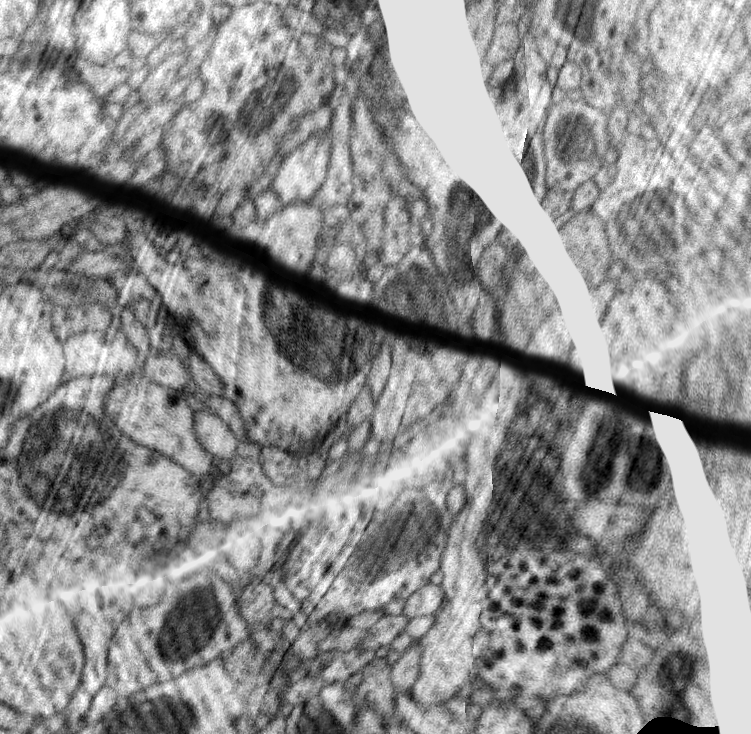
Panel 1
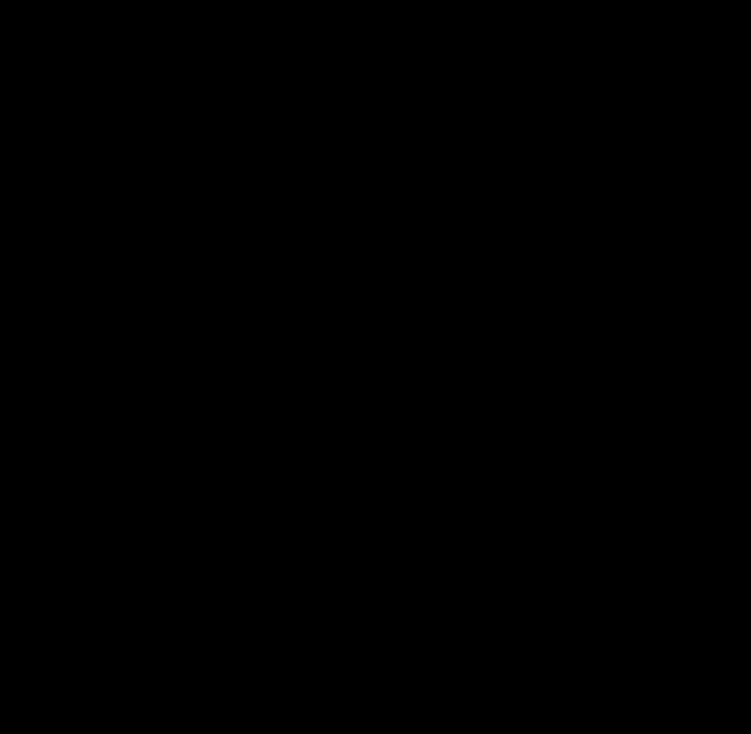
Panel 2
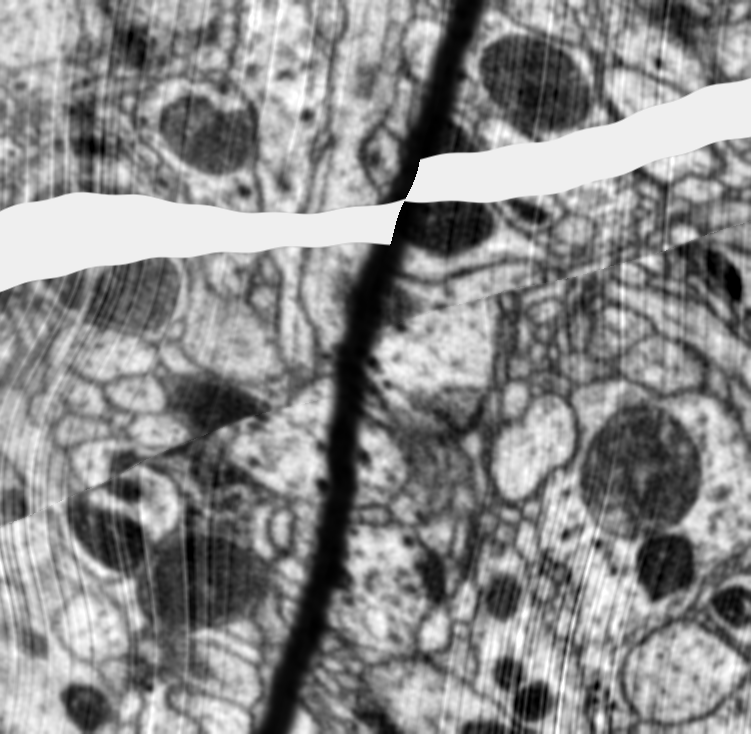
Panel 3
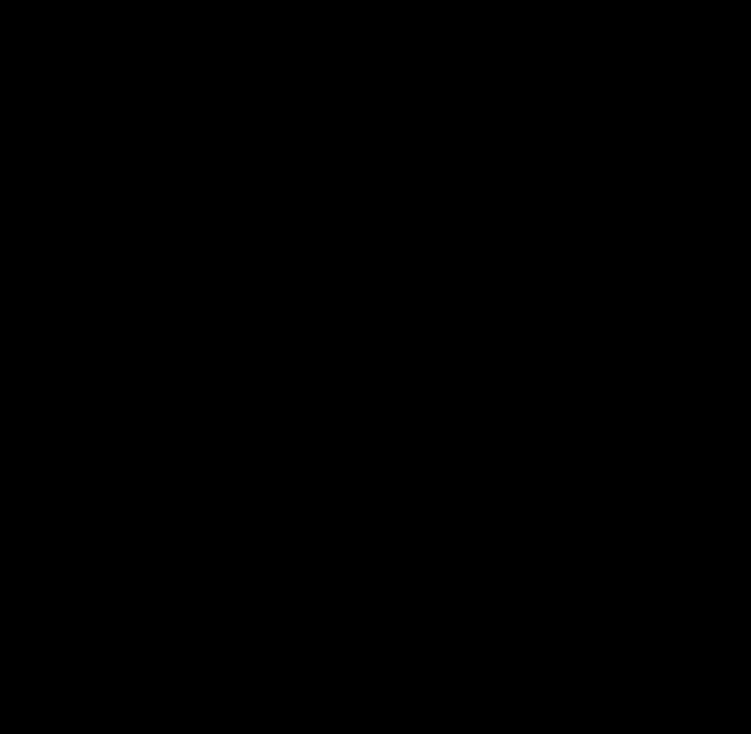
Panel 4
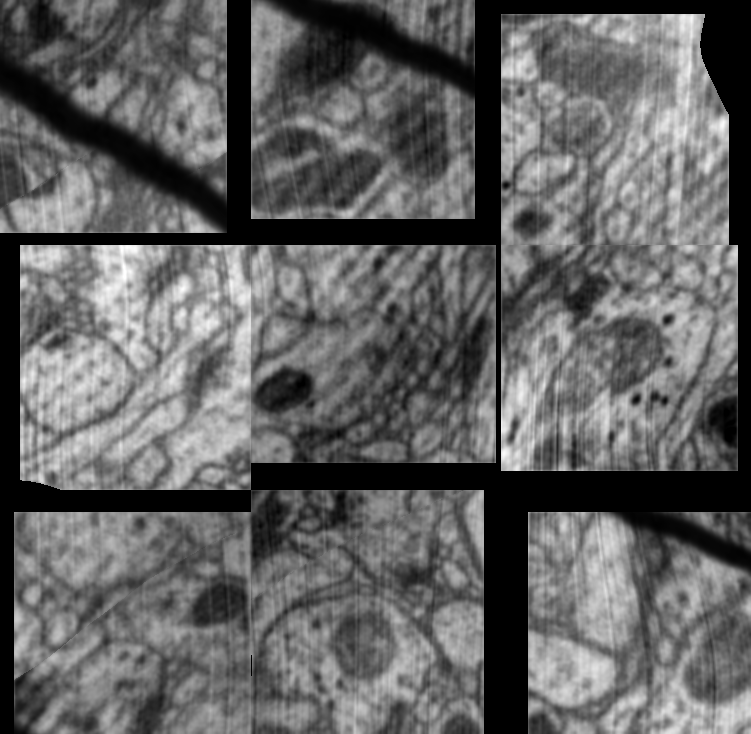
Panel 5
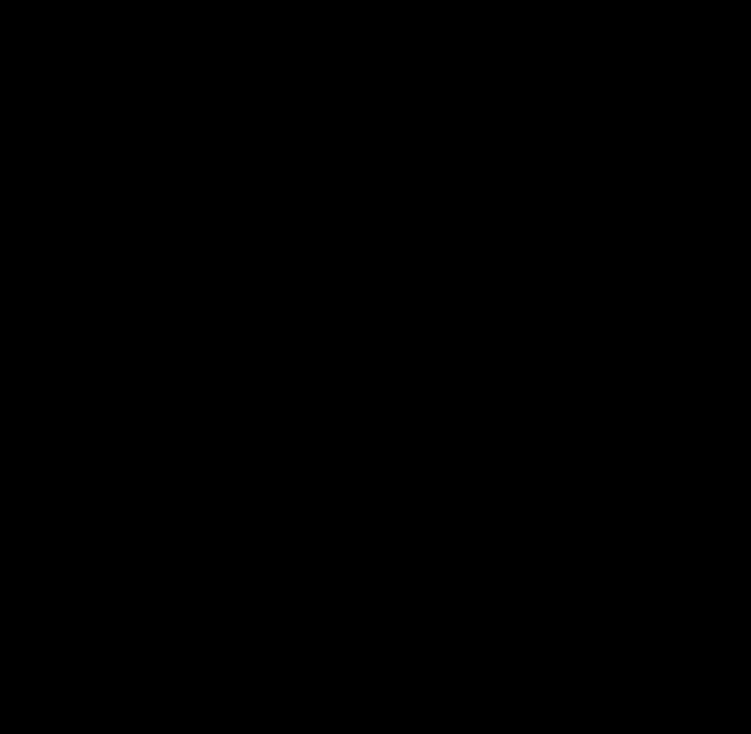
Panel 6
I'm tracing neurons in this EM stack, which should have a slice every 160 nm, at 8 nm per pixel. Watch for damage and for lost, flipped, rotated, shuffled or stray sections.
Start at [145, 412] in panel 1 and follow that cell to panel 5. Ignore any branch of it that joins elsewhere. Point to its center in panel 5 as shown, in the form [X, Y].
[463, 631]

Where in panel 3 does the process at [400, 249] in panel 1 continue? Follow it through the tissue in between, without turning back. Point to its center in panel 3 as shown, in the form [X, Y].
[383, 154]

